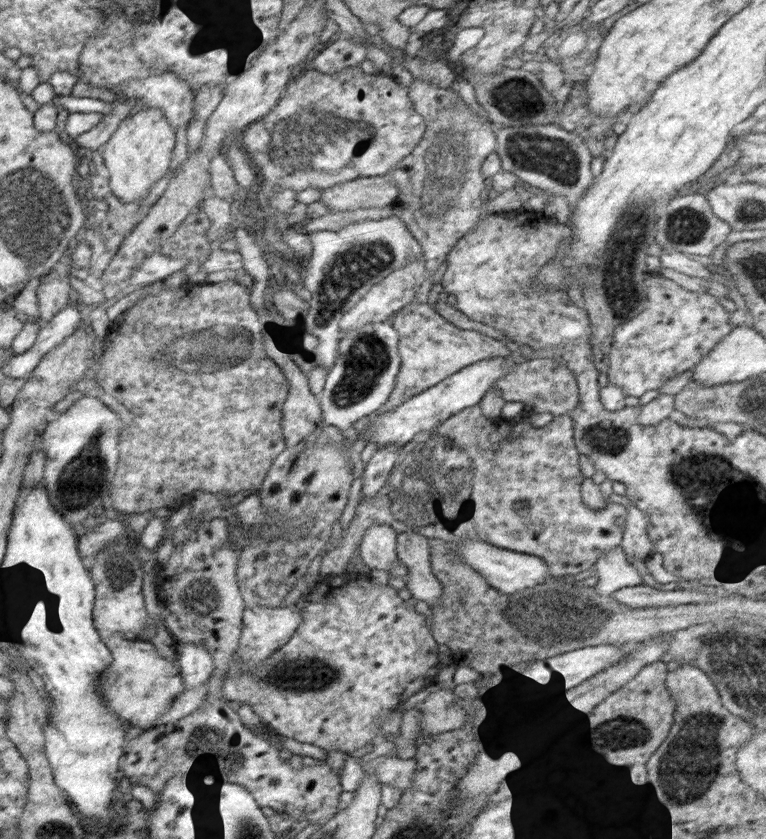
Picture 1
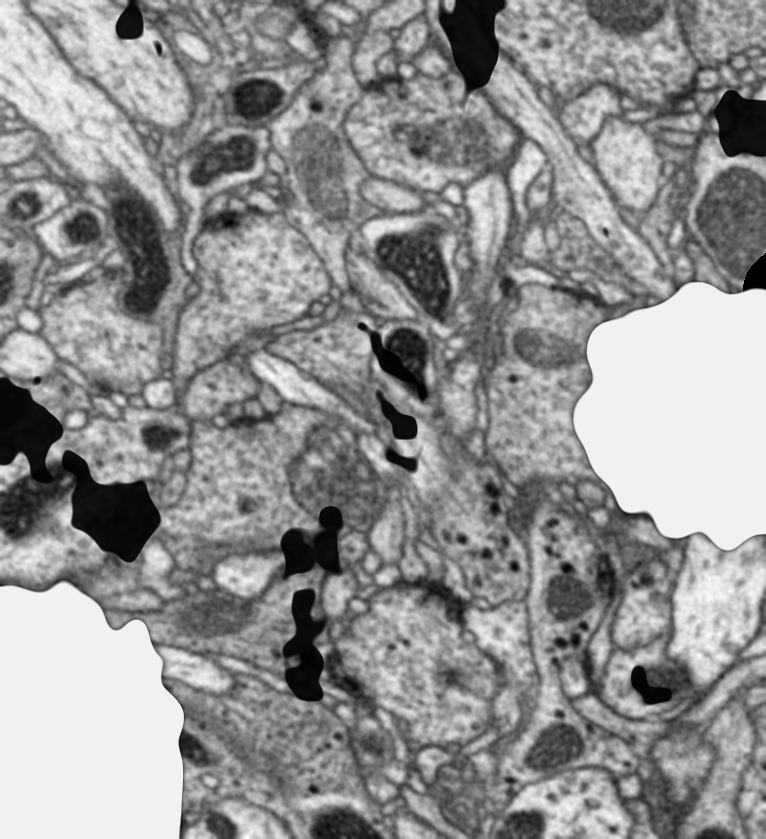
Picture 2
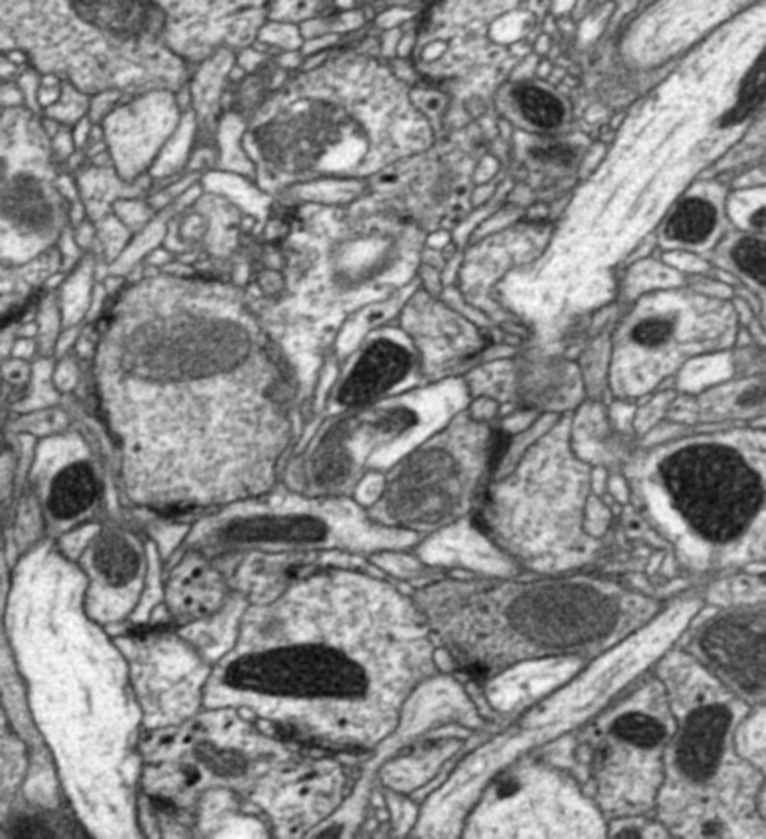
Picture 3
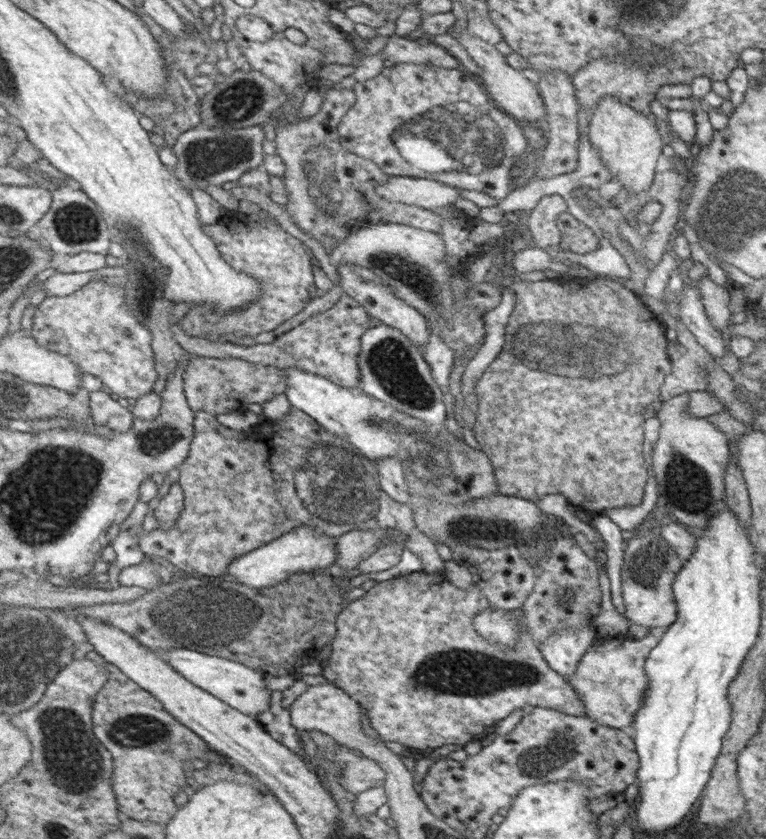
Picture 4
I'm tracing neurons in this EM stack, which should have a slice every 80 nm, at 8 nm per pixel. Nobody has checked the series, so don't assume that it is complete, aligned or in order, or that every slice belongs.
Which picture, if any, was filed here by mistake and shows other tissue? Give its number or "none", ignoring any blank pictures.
none

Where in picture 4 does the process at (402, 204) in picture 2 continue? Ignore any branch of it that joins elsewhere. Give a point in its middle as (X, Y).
(421, 193)

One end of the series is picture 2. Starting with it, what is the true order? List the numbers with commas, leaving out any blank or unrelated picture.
2, 1, 4, 3

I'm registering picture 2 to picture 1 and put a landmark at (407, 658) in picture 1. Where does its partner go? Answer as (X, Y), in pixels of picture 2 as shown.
(358, 658)

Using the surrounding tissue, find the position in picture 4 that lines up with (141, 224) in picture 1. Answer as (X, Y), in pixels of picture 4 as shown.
(624, 224)

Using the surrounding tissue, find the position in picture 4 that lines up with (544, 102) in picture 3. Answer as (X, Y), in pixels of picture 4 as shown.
(221, 102)

